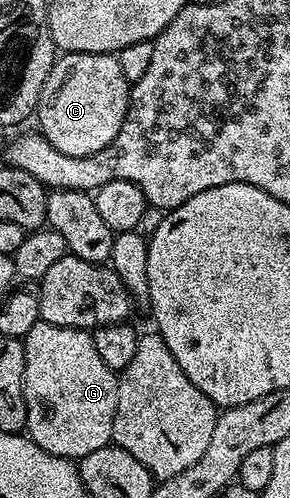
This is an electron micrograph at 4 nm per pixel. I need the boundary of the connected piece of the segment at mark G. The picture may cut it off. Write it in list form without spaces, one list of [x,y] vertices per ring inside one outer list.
[[[39,321],[28,329],[24,340],[24,401],[26,402],[26,426],[28,438],[40,449],[52,453],[56,457],[65,459],[79,460],[84,458],[88,453],[93,453],[96,449],[104,449],[111,446],[112,443],[112,421],[116,417],[116,401],[118,400],[118,375],[108,365],[104,365],[104,360],[100,357],[99,351],[96,350],[93,334],[89,330],[81,327],[61,327],[51,323]]]

